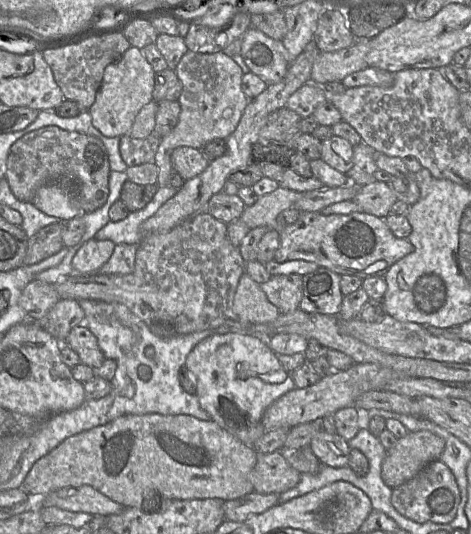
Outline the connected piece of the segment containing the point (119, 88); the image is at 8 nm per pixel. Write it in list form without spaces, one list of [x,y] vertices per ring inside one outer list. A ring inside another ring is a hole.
[[[133,46],[109,64],[104,70],[95,101],[88,110],[92,125],[107,137],[122,137],[128,134],[141,108],[153,100],[154,74],[142,50]]]

